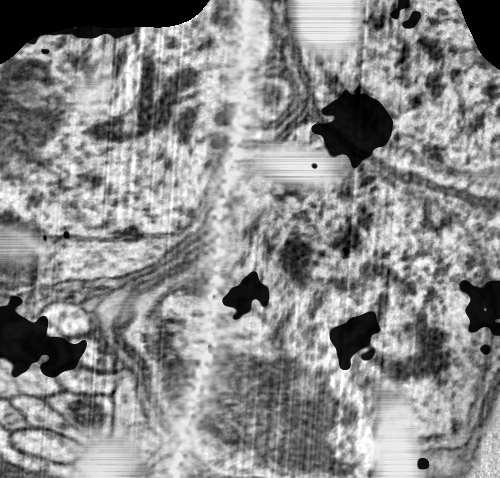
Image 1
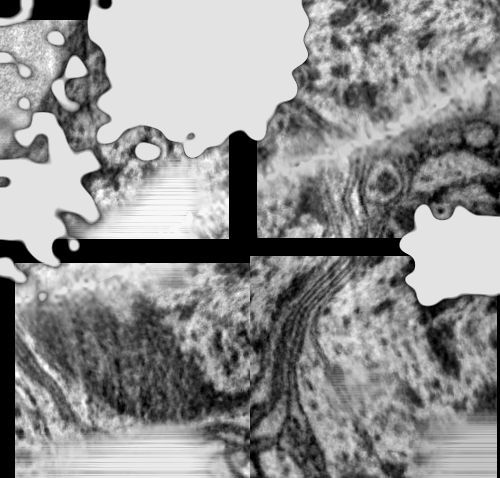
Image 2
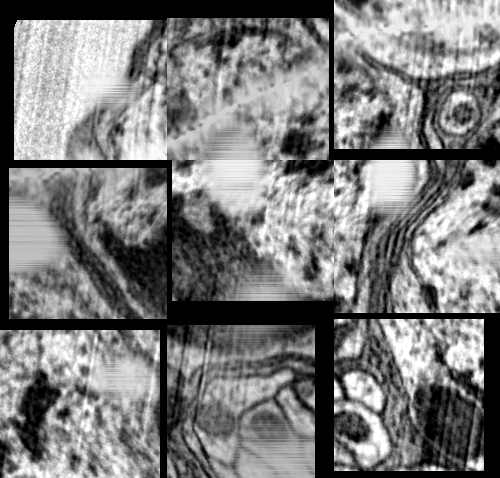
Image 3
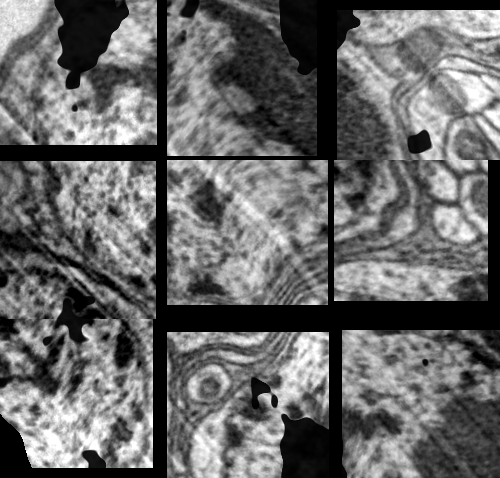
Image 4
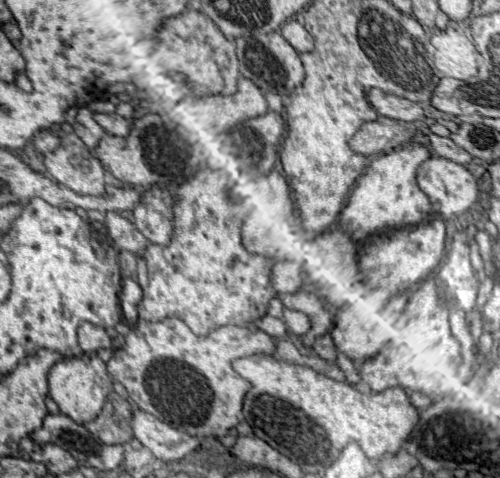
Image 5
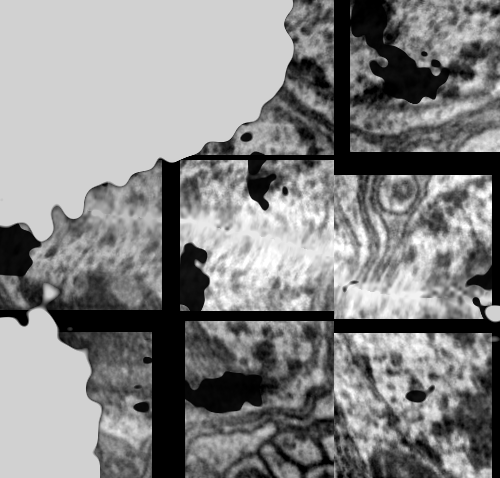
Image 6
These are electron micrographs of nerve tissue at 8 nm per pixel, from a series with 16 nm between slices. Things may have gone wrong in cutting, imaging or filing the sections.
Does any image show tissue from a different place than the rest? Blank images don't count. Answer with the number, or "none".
5

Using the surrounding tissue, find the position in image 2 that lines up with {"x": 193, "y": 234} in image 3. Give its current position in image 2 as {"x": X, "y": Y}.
{"x": 112, "y": 322}

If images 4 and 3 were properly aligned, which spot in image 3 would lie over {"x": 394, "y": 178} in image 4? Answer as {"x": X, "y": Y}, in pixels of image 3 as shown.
{"x": 305, "y": 355}

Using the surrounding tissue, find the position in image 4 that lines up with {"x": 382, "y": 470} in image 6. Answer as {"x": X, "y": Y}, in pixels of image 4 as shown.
{"x": 476, "y": 285}

